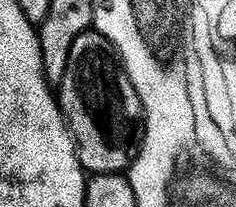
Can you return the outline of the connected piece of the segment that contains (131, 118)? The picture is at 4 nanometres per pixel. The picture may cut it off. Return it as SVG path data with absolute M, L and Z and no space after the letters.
M89 28L74 36L66 72L58 83L58 101L82 169L89 175L127 171L140 150L138 131L144 120L144 109L115 48L96 29Z

